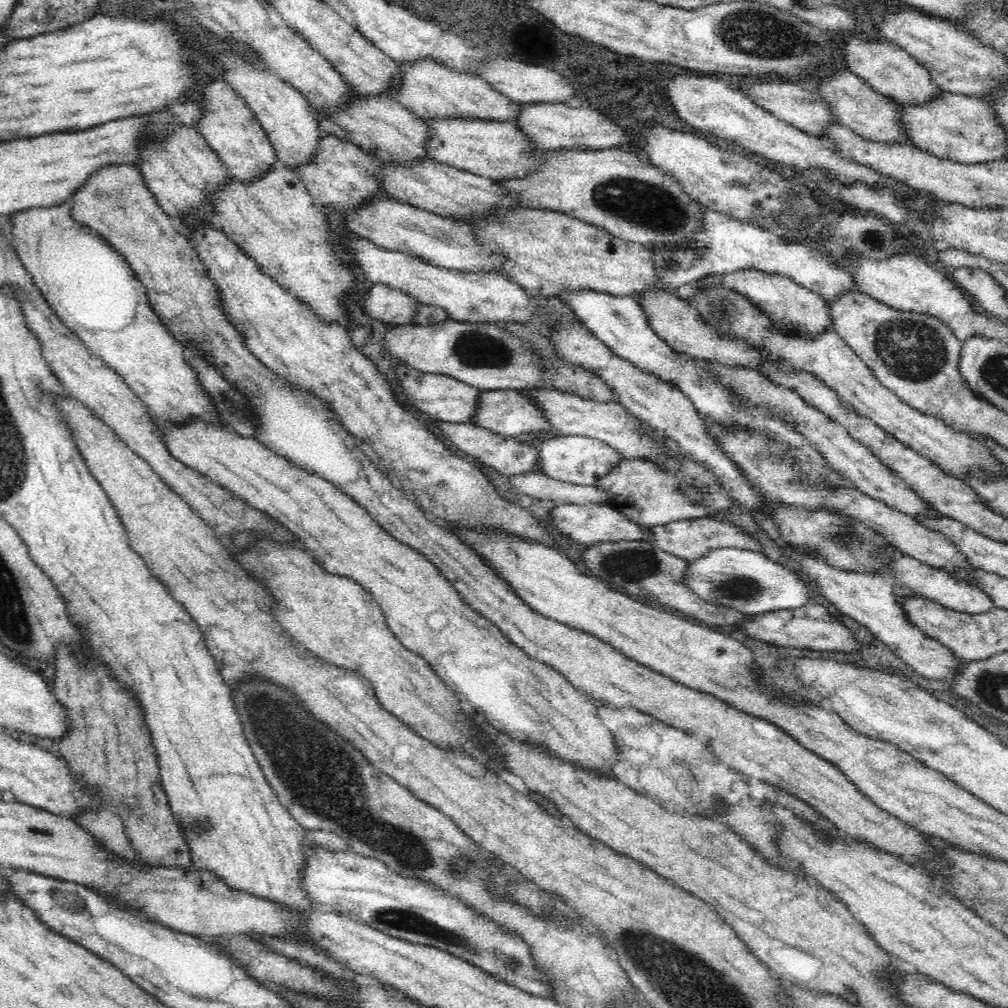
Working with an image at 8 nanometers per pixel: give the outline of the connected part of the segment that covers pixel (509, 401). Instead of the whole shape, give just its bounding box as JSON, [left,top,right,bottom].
[473,390,555,436]

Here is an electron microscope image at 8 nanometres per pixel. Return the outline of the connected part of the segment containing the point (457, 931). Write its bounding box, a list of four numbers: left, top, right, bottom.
[300,842,555,1000]

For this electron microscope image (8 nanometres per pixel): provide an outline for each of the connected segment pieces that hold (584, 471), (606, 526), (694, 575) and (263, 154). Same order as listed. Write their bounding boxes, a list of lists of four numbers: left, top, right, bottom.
[[538,434,625,485],[552,504,654,545],[685,548,815,616],[197,78,279,183]]

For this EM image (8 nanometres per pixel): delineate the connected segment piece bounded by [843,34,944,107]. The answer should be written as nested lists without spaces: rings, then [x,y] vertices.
[[[843,34],[846,37],[846,48],[844,48],[843,55],[846,58],[846,67],[858,77],[864,79],[866,83],[870,84],[878,92],[892,97],[896,102],[902,105],[925,105],[932,99],[937,99],[943,92],[934,81],[932,81],[932,74],[924,66],[918,64],[917,60],[909,53],[893,45],[887,40],[881,42],[880,40],[869,40],[859,37],[849,37],[849,34]]]

